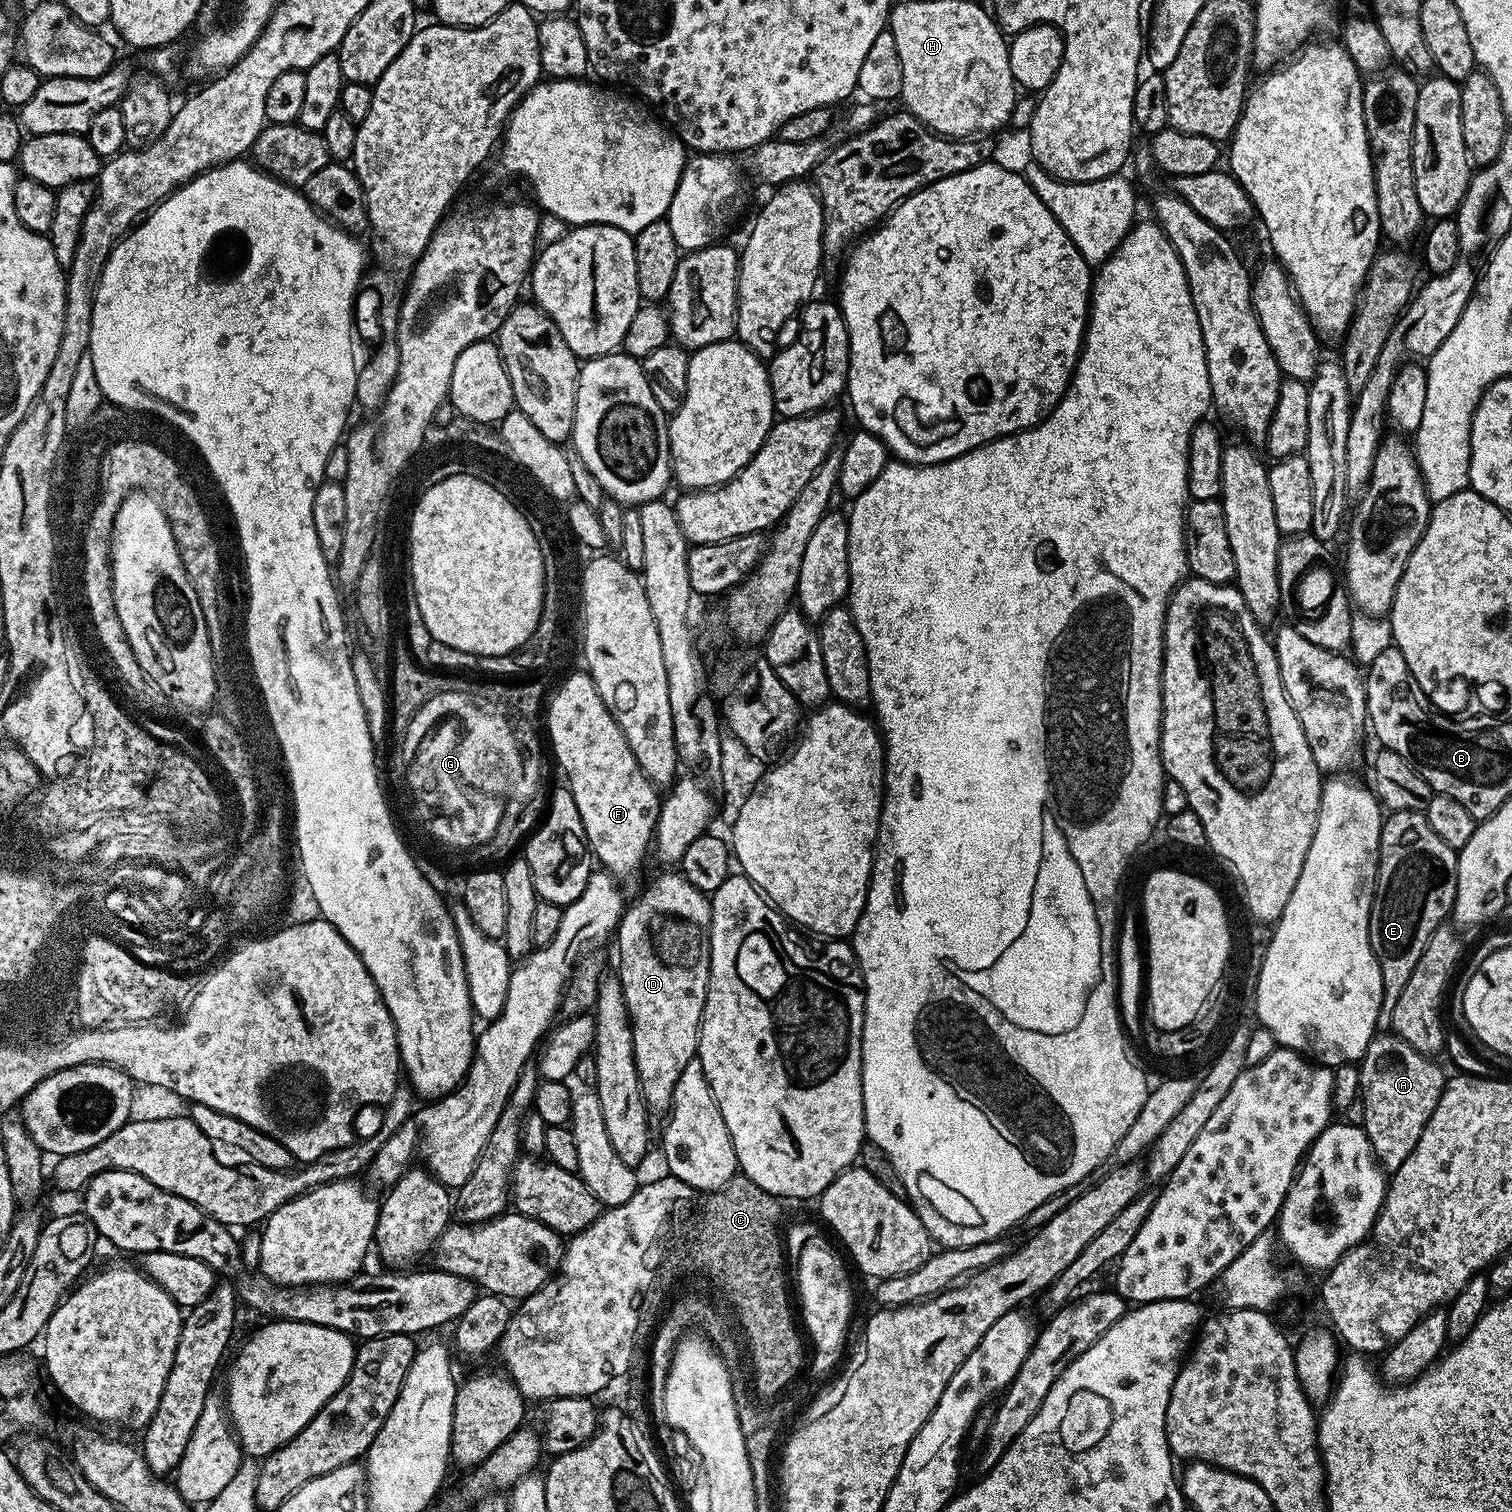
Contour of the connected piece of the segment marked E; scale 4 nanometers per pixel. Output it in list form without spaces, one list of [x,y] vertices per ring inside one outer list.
[[[1389,811],[1383,817],[1383,822],[1380,831],[1380,860],[1376,863],[1376,893],[1372,895],[1372,913],[1368,927],[1370,946],[1382,970],[1384,1001],[1376,1023],[1380,1030],[1391,1025],[1394,1002],[1398,1002],[1398,994],[1402,994],[1410,974],[1414,974],[1414,966],[1418,966],[1418,958],[1422,958],[1426,942],[1430,942],[1434,930],[1449,919],[1458,886],[1457,849],[1446,846],[1446,842],[1442,842],[1442,838],[1438,838],[1438,834],[1430,830],[1430,822],[1423,812]]]

